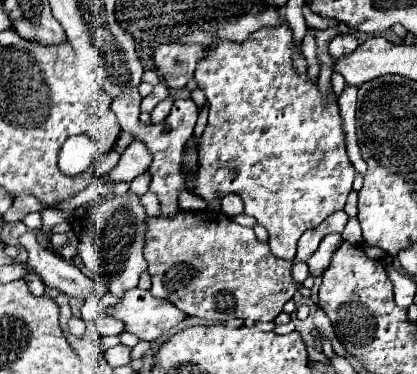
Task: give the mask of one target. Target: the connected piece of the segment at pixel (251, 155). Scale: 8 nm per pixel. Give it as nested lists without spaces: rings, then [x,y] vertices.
[[[282,16],[282,24],[278,28],[262,28],[258,32],[254,32],[248,42],[244,44],[236,44],[236,42],[228,42],[228,40],[220,40],[214,48],[210,48],[210,54],[200,60],[200,66],[196,68],[196,82],[202,88],[202,92],[208,98],[208,124],[206,130],[202,134],[200,140],[200,170],[198,170],[198,178],[196,178],[196,188],[194,194],[202,196],[206,202],[214,200],[214,198],[222,198],[224,194],[236,192],[242,196],[244,200],[244,214],[256,218],[258,224],[262,224],[268,234],[268,246],[274,252],[276,258],[280,260],[292,260],[296,254],[296,242],[300,240],[300,236],[308,230],[308,228],[316,228],[322,220],[326,220],[332,212],[342,210],[346,204],[346,196],[352,190],[352,180],[354,180],[354,168],[352,162],[346,156],[346,148],[344,148],[344,132],[342,132],[342,120],[338,114],[338,104],[336,104],[336,94],[330,92],[328,98],[322,98],[322,94],[318,92],[318,86],[312,84],[306,76],[298,76],[292,70],[292,30],[286,24],[286,18]]]

